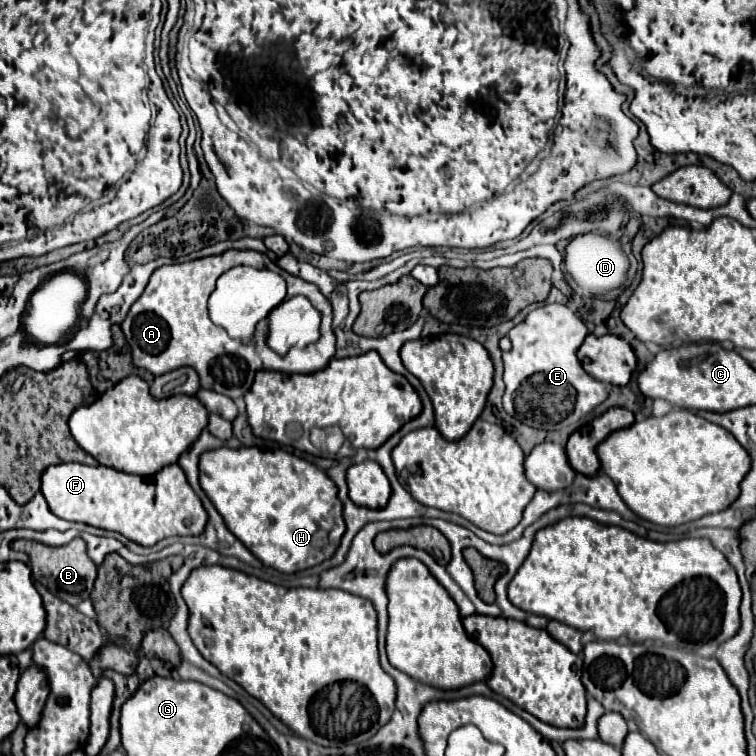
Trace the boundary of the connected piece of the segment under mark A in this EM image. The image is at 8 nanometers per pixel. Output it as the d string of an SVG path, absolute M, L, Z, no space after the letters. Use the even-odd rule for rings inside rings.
M225 251L221 255L203 257L187 263L173 263L159 267L143 295L131 305L125 321L121 323L125 339L131 347L133 365L151 371L153 375L163 375L179 367L193 367L201 377L203 389L213 389L231 399L243 397L253 385L255 371L273 369L283 373L313 373L323 369L335 355L335 335L331 329L331 303L321 295L321 291L305 283L299 277L291 277L281 271L267 255L257 251ZM237 265L251 265L255 269L271 269L287 281L287 299L303 295L321 313L321 337L303 349L289 349L287 355L277 355L273 349L265 347L263 341L257 347L249 347L237 339L231 339L225 329L213 325L207 313L207 299L215 291L215 281Z

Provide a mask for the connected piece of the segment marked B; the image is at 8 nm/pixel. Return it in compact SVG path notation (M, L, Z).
M75 537L71 543L63 545L63 547L49 547L37 541L27 541L27 539L17 539L11 543L11 547L15 551L25 551L29 555L29 565L35 573L35 579L41 581L53 595L57 595L59 599L67 601L69 605L79 605L81 601L89 599L91 591L93 591L93 583L97 579L97 565L93 565L93 561L87 557L85 553L85 541L81 537Z

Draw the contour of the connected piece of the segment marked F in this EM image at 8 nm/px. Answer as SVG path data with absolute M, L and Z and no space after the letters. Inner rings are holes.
M61 463L61 465L49 467L43 473L41 493L45 495L49 509L57 517L67 519L67 521L87 523L87 525L109 529L109 531L117 531L123 537L127 537L129 541L135 541L137 545L145 545L145 547L151 547L157 541L171 537L171 535L201 535L207 525L207 511L205 511L201 499L197 497L197 493L189 487L187 477L179 465L169 465L169 467L161 469L161 473L155 473L153 477L137 477L137 475L115 471L115 469L103 467L103 465L87 467L81 463Z

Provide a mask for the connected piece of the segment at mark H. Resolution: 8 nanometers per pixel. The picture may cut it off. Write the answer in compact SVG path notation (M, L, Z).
M245 446L237 449L221 447L201 455L201 487L223 515L229 531L245 543L245 547L267 567L281 573L295 573L331 559L345 533L345 521L341 515L341 501L337 497L337 485L331 477L313 463L287 453L283 449L267 449Z

